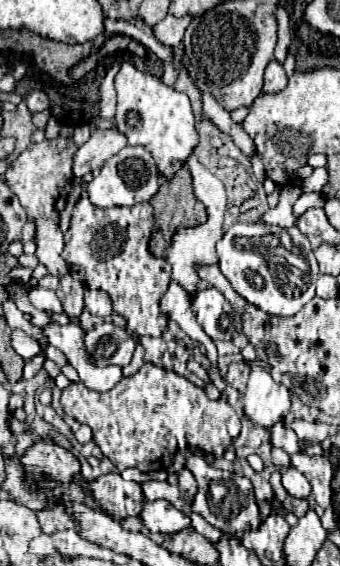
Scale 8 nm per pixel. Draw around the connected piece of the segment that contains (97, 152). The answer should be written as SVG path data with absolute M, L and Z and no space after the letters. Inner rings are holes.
M117 126L113 128L95 128L91 138L79 146L73 156L73 174L75 178L101 168L111 156L115 156L123 146L127 146L127 136L119 134Z

